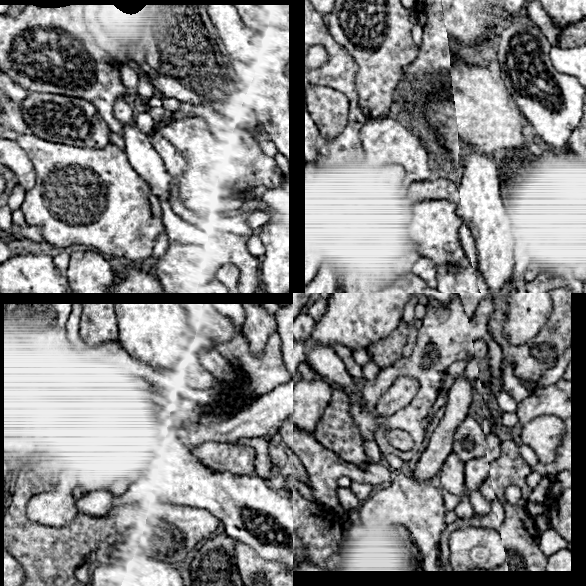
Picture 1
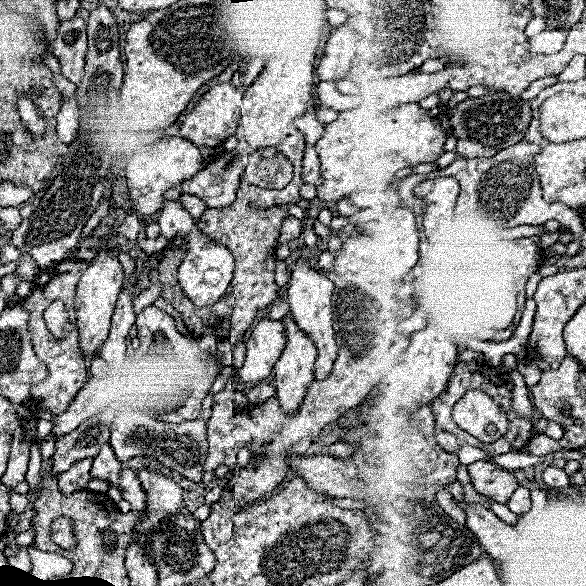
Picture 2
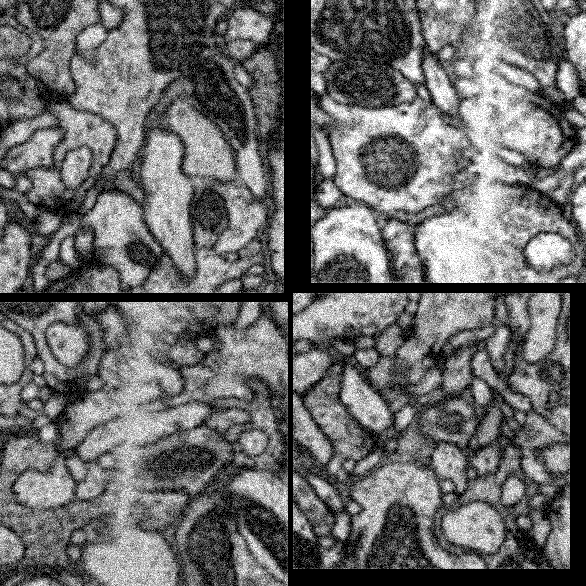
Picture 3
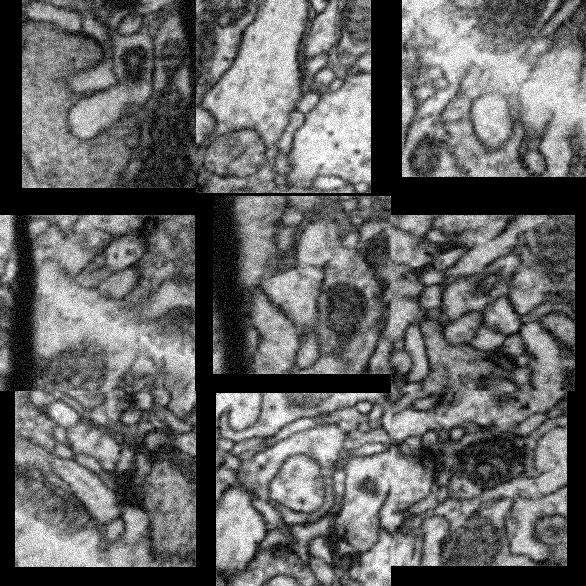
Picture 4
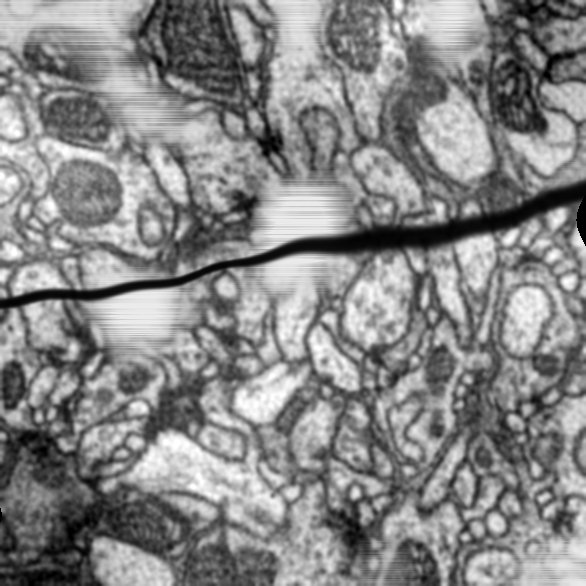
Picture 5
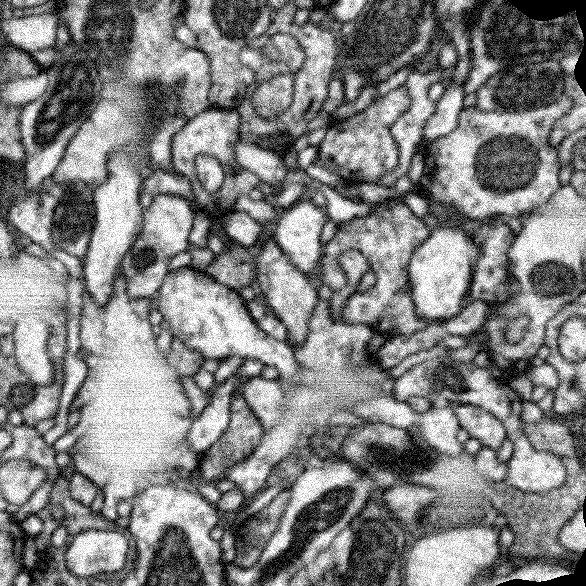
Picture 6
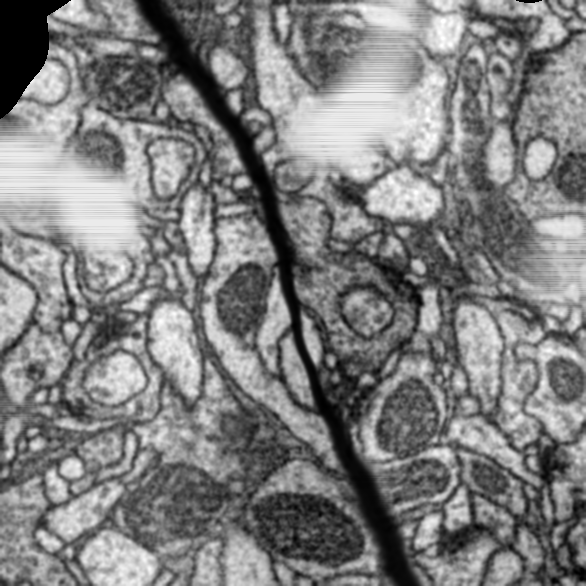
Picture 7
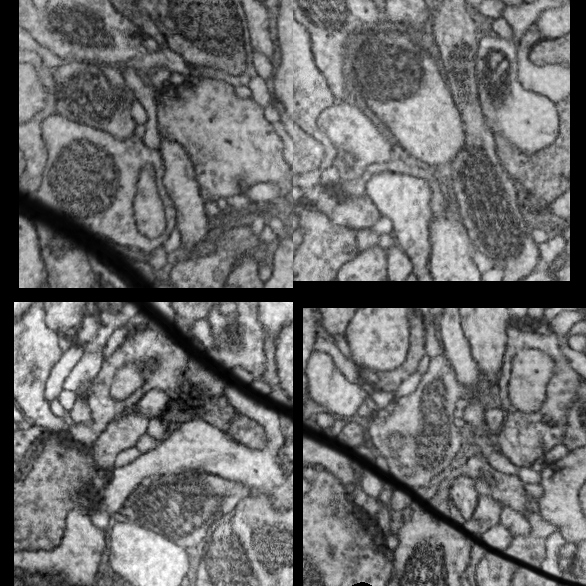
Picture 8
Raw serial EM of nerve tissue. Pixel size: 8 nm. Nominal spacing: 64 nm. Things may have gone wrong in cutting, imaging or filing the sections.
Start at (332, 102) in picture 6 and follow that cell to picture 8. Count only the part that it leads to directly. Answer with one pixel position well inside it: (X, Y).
(260, 92)

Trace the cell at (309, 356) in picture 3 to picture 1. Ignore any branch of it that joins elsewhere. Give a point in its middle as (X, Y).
(308, 402)

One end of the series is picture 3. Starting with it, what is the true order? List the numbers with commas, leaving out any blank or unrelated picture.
3, 6, 1, 5, 8, 4, 2, 7

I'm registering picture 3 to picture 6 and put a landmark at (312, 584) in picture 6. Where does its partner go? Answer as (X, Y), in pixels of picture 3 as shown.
(268, 585)

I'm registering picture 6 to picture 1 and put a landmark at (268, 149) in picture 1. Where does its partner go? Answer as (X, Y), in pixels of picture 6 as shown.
(316, 134)

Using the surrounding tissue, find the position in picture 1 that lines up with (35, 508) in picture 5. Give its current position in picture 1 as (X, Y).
(36, 543)

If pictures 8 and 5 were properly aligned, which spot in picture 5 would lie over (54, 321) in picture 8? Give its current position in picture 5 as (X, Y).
(33, 337)

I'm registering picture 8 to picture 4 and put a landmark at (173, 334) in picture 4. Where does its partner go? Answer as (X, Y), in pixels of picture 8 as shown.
(206, 484)

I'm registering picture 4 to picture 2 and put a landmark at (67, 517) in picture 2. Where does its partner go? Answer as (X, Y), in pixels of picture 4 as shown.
(452, 372)

